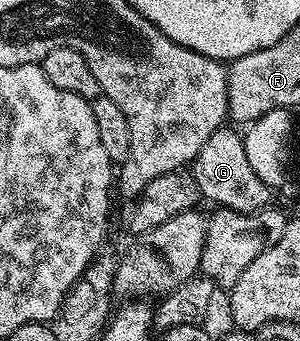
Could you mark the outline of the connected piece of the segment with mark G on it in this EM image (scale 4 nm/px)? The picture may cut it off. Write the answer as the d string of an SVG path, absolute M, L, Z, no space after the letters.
M223 128L212 132L208 140L204 140L204 148L195 156L192 163L192 173L198 185L199 195L206 198L218 208L235 210L251 214L257 210L267 209L272 190L264 180L257 176L252 165L248 164L243 135L234 130Z

